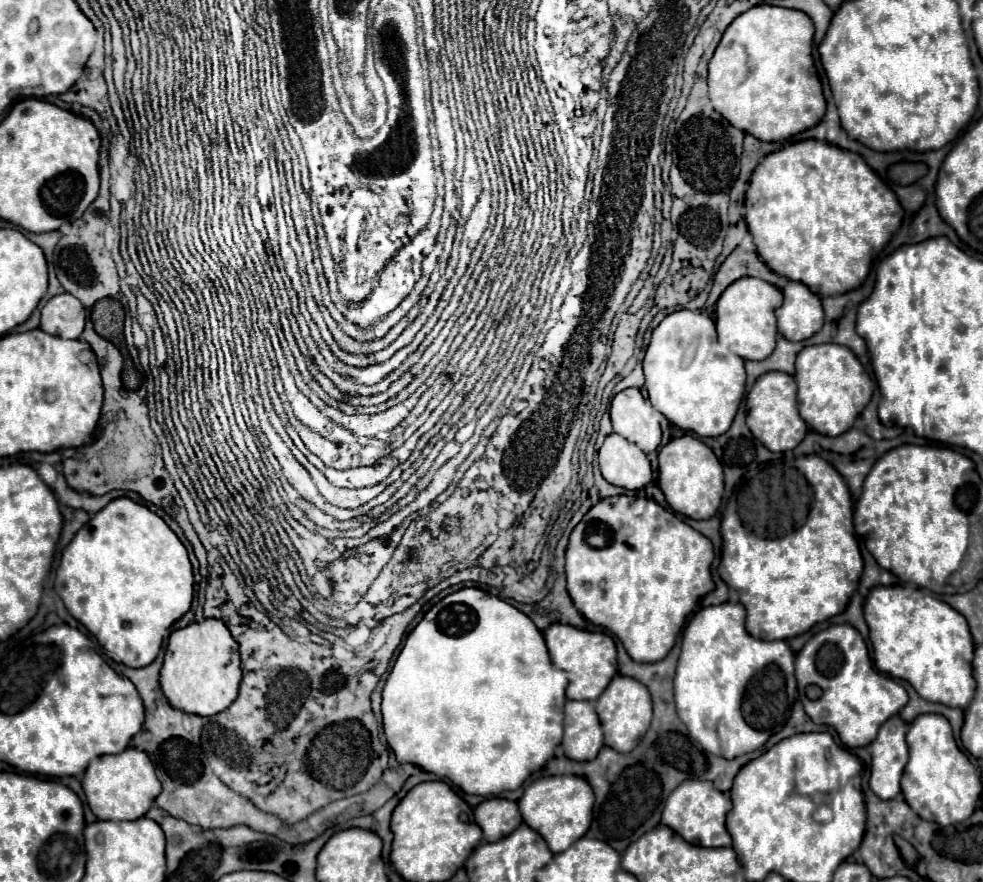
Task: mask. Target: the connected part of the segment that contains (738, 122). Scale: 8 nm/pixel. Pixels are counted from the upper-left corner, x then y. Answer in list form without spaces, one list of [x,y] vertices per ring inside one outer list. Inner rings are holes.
[[[760,4],[740,14],[708,64],[712,106],[732,126],[762,142],[784,140],[818,124],[826,112],[826,100],[814,70],[812,34],[812,20],[800,10]]]

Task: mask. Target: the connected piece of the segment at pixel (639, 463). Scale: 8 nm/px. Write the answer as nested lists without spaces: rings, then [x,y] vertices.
[[[620,434],[606,436],[600,454],[602,476],[626,490],[640,490],[652,480],[652,468],[648,456]]]

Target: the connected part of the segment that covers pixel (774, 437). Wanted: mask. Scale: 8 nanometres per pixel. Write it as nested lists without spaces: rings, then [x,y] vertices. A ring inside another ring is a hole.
[[[762,374],[746,396],[746,424],[750,432],[772,452],[786,452],[796,448],[808,432],[806,422],[798,414],[796,382],[790,374]]]

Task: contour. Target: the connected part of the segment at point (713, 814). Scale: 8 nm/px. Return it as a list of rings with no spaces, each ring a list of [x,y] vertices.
[[[684,780],[672,794],[668,796],[668,802],[662,812],[662,824],[672,826],[686,842],[698,844],[698,846],[730,846],[732,838],[726,830],[726,814],[732,810],[732,800],[728,792],[720,792],[714,788],[712,782],[702,780]]]

